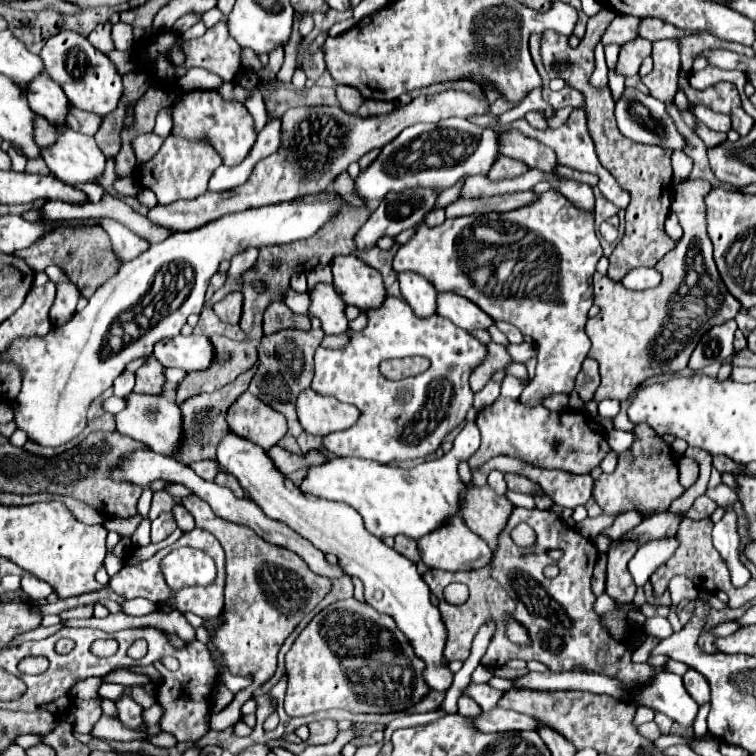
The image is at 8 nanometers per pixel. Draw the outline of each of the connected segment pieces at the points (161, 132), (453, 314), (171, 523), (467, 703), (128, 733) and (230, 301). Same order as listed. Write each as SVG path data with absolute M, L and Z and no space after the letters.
M163 108L159 114L157 114L157 124L155 124L155 130L153 130L157 136L169 136L171 132L171 116L169 112Z
M439 294L437 296L437 314L449 318L455 326L473 332L473 330L487 330L495 324L495 320L485 314L477 304L457 294Z
M161 512L161 514L151 522L151 542L161 542L161 540L165 540L175 528L177 528L177 523L173 516L171 516L171 512Z
M461 696L459 698L459 714L463 714L463 716L479 716L481 714L481 706L477 706L473 698Z
M101 716L97 720L97 724L93 726L93 732L91 732L91 738L103 738L103 740L135 740L137 738L137 732L135 730L129 730L125 728L117 718L107 718L107 716Z
M229 294L225 300L217 302L213 306L215 314L227 322L227 324L239 324L241 312L243 312L243 296L241 294Z

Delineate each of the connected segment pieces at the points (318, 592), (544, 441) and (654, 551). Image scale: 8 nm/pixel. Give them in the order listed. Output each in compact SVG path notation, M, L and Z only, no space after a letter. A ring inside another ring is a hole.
M197 496L181 498L181 502L193 514L195 526L211 532L225 550L227 584L225 608L221 614L223 626L215 632L213 644L221 652L221 662L231 674L253 674L251 686L238 692L225 710L211 716L211 728L225 730L241 720L241 704L273 676L281 644L303 620L303 616L309 614L319 600L323 600L331 588L331 582L317 576L295 552L289 552L287 548L273 548L273 544L265 544L265 540L261 540L261 536L257 536L251 528L215 516L209 504Z
M499 396L491 406L485 406L477 414L477 426L481 430L481 446L467 460L467 464L473 470L483 466L495 456L509 456L537 468L589 474L611 452L605 440L605 434L591 428L589 424L591 424L591 418L585 412L565 410L565 414L557 414L543 408L541 404L535 408L529 408L519 400ZM555 440L559 442L557 448L553 448Z
M663 536L657 540L645 542L629 562L629 572L635 584L643 586L651 578L651 574L661 564L665 564L665 560L673 556L675 550L677 550L677 536Z

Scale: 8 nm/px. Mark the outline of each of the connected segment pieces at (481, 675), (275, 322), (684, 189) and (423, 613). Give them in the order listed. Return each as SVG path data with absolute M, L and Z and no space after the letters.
M479 664L471 675L471 681L476 682L478 684L487 683L491 679L491 669L492 669L492 677L493 677L494 676L493 668L489 668L489 666L482 666L482 664Z
M273 302L265 310L263 318L263 332L269 336L271 332L279 332L281 328L297 328L297 330L309 330L309 318L293 314L283 302Z
M687 180L685 184L677 186L675 198L671 204L671 210L677 214L681 228L685 230L683 238L677 242L677 246L663 256L661 262L657 262L657 270L663 274L663 282L657 288L649 290L627 290L621 282L609 280L609 276L595 274L593 276L593 288L595 288L595 304L601 306L601 312L593 316L585 332L591 340L589 356L599 362L599 374L601 384L593 396L595 402L601 402L605 398L617 398L627 400L645 380L661 374L675 374L681 372L693 348L697 346L699 338L713 326L723 324L737 316L741 310L741 304L737 298L729 294L723 280L719 278L715 260L713 260L713 242L709 240L707 228L705 228L705 196L711 192L711 184L703 180Z
M227 430L217 446L219 464L233 476L237 476L241 488L247 492L247 498L259 504L269 518L285 522L297 534L307 538L315 548L325 554L335 554L339 558L341 570L349 576L357 576L365 588L365 602L369 602L377 612L389 614L397 628L407 636L415 654L425 662L423 678L431 690L445 692L453 684L453 672L447 668L443 648L447 644L447 628L441 620L439 608L429 602L429 586L419 576L415 564L389 548L377 536L371 536L357 510L343 502L329 502L313 494L305 494L293 484L285 474L277 472L273 460L261 446L237 436Z

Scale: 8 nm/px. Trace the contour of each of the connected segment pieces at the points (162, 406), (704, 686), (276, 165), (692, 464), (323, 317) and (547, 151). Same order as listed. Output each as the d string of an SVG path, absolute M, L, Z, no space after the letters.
M129 394L127 408L117 416L117 432L151 446L157 454L163 456L177 456L183 446L183 422L181 410L177 404L169 402L165 396L145 396L145 394Z
M693 668L683 676L683 682L685 682L685 688L689 692L689 696L693 696L693 700L697 700L699 706L707 704L709 702L709 684L707 680L695 672Z
M483 88L483 94L487 102L479 102L471 94L465 92L441 92L433 96L419 96L413 98L407 106L401 106L385 116L373 116L373 118L361 118L357 114L341 112L339 106L313 106L313 108L291 108L285 112L283 120L283 144L281 148L259 160L249 176L249 180L241 186L237 186L233 192L205 192L199 198L193 200L177 200L173 204L161 206L149 210L147 218L157 224L165 226L169 230L195 230L201 228L207 222L213 222L225 214L241 212L247 208L261 208L267 204L277 204L285 200L293 200L303 194L321 192L331 186L333 178L347 170L347 166L355 160L359 160L363 154L367 154L373 148L383 148L387 142L391 142L403 128L413 126L417 122L439 122L449 116L467 118L469 114L485 114L489 112L487 104L491 104L495 98L499 98L497 92L491 88Z
M683 456L678 461L678 470L679 470L679 482L685 486L685 488L689 488L695 480L697 480L697 476L699 476L699 466L697 466L697 462L695 460Z
M317 284L311 292L311 316L321 320L321 328L325 334L341 334L349 330L349 322L345 318L345 302L337 296L333 286Z
M519 132L501 134L499 142L501 142L501 154L503 156L519 160L519 162L527 164L529 168L537 168L537 170L555 174L557 158L555 158L555 152L549 146L539 144L537 140L525 138Z

